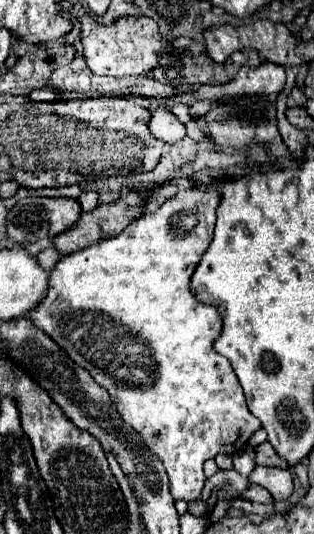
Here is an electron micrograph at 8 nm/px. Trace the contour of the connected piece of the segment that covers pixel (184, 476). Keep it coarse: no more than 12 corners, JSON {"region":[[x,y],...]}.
{"region":[[219,193],[61,257],[27,317],[175,499],[261,427],[189,279]]}

